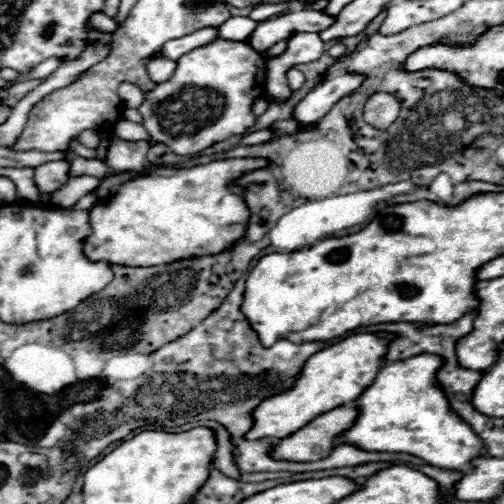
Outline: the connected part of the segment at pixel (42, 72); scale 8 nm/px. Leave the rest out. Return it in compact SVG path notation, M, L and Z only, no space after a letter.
M44 60L44 62L38 64L38 66L34 68L34 72L30 72L28 76L20 76L18 82L26 80L26 78L46 78L46 76L50 76L50 74L52 74L60 64L62 64L60 60Z

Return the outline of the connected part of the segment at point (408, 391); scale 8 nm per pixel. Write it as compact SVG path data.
M420 354L420 356L412 356L408 360L402 360L402 362L384 364L382 370L378 372L374 384L370 388L366 388L366 392L356 400L356 406L360 410L356 424L348 432L344 432L340 438L362 450L412 454L436 468L470 472L472 460L478 458L486 446L482 444L482 438L454 412L446 390L440 386L438 372L440 372L442 364L444 364L444 360L438 354Z

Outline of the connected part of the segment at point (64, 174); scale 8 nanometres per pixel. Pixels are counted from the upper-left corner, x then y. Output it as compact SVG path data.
M66 160L46 162L36 168L34 178L40 192L56 192L70 180L70 164Z

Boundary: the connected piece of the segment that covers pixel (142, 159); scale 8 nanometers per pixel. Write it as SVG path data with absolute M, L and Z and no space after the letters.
M116 140L108 148L106 164L118 172L142 172L146 166L148 150L150 150L150 144L146 140L138 140L138 142Z

